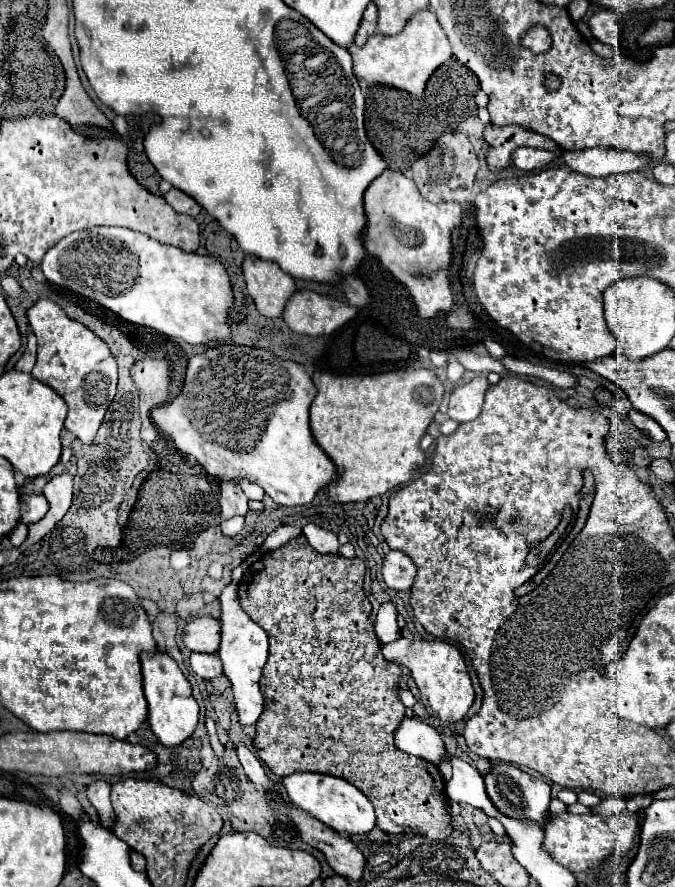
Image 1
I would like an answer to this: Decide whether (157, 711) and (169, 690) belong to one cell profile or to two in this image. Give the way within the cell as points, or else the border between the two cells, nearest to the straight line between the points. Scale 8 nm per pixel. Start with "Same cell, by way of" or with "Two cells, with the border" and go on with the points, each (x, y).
Same cell, by way of (165, 701)

